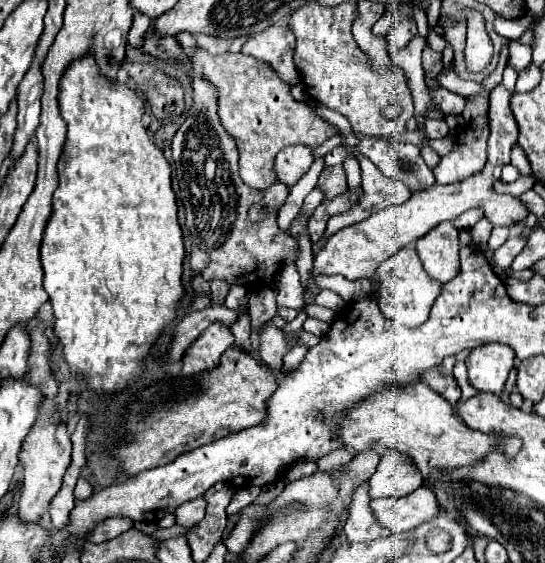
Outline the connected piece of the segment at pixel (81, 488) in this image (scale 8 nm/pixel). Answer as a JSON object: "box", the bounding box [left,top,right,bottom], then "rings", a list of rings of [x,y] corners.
{"box":[74,477,93,500],"rings":[[[79,477],[74,489],[74,495],[79,500],[85,500],[93,494],[92,486],[82,477]]]}

